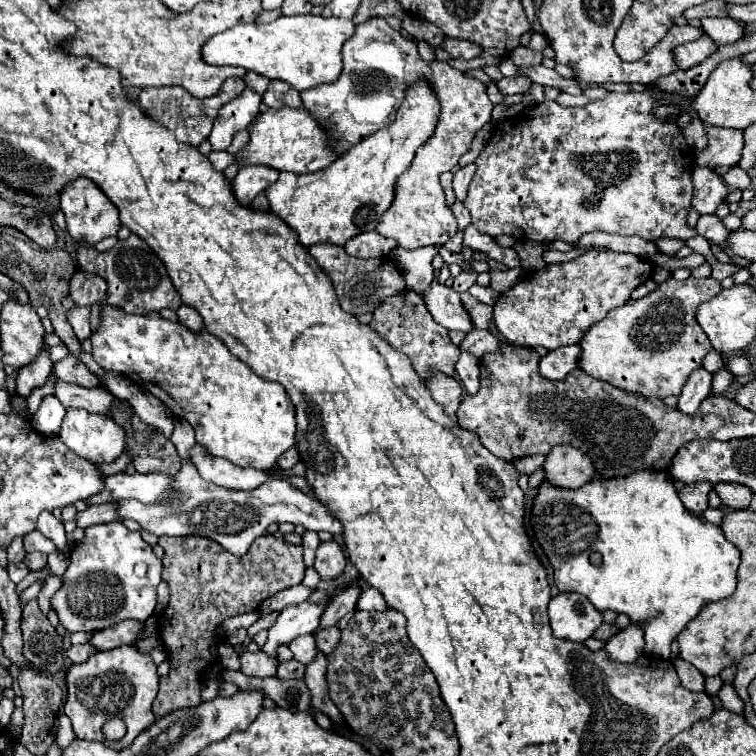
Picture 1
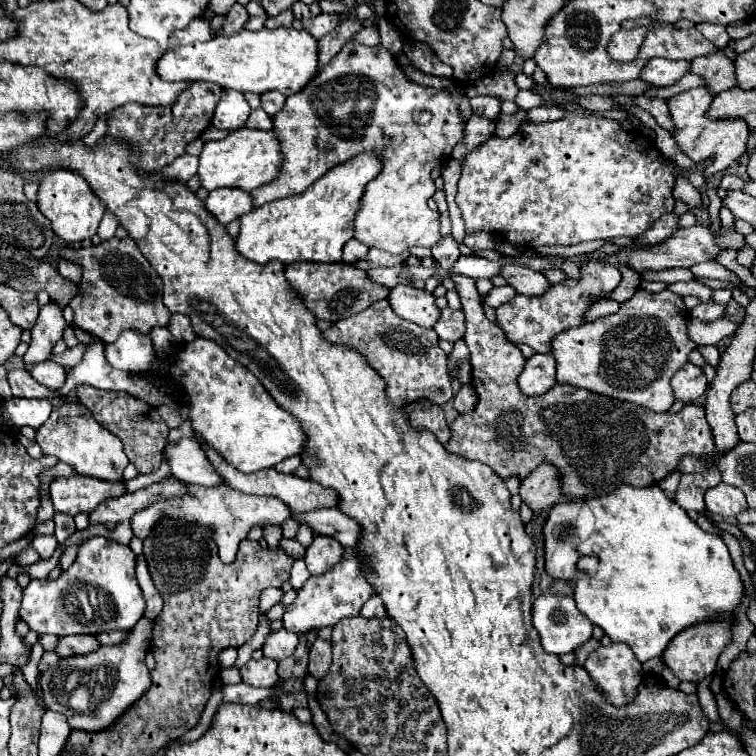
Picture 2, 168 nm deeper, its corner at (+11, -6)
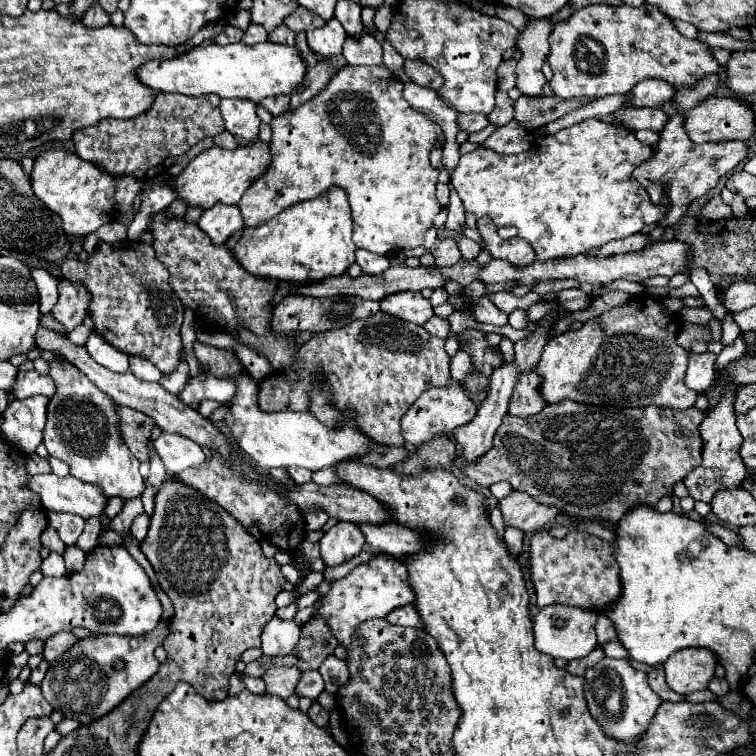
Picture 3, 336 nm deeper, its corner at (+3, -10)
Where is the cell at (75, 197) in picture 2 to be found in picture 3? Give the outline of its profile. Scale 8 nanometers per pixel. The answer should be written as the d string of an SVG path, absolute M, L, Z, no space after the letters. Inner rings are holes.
M46 150L34 158L30 174L34 194L62 218L62 228L70 236L88 236L108 224L114 214L116 178L102 172L90 162L84 162L70 150Z

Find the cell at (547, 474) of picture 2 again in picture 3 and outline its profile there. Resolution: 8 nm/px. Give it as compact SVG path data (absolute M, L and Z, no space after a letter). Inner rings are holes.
M510 492L506 498L498 500L496 506L502 512L504 524L514 526L522 532L536 532L548 526L558 514L558 508L538 504L528 494L522 492Z

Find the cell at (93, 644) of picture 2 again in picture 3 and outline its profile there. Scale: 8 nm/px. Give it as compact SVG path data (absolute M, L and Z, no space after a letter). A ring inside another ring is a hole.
M60 632L56 636L50 636L46 642L44 642L44 658L48 662L54 662L62 652L66 652L72 644L76 642L76 636L70 634L70 632Z

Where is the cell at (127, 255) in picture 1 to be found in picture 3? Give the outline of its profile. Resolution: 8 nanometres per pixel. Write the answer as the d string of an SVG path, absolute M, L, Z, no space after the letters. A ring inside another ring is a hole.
M122 240L116 244L102 242L100 250L90 254L88 260L82 262L76 258L66 258L62 262L60 270L62 270L62 278L78 280L90 290L90 294L92 294L90 316L94 318L94 330L106 342L110 342L114 348L122 350L128 356L144 356L164 374L172 374L176 370L176 366L184 354L184 346L182 346L182 338L180 338L184 306L182 306L180 298L176 296L176 292L170 288L168 270L156 258L154 248L150 244L130 242L130 240Z

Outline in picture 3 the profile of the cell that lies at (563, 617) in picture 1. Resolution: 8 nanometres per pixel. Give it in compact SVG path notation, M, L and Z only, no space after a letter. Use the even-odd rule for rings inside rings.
M570 606L542 608L534 618L534 646L536 650L552 658L564 658L564 660L584 658L598 646L594 624L596 624L596 612L590 610L580 610Z

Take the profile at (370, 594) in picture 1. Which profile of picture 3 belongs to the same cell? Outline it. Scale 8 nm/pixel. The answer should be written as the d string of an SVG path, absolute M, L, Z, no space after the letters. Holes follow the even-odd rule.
M408 604L406 608L396 608L396 610L392 610L392 612L386 616L386 620L392 622L392 624L398 624L398 626L412 626L412 628L422 628L422 626L424 626L424 624L422 624L422 618L420 618L420 614L418 614L418 610L416 610L412 604Z

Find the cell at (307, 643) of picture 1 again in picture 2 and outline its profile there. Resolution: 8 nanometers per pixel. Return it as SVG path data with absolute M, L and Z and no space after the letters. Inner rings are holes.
M278 630L278 632L268 634L268 638L262 646L262 652L266 658L284 660L284 656L292 656L292 652L296 650L296 644L298 644L296 634L288 632L288 630Z

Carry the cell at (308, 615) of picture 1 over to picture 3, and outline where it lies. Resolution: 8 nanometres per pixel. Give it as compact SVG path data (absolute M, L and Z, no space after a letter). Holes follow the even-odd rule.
M378 554L368 564L354 568L346 578L332 582L330 592L322 596L322 608L318 610L318 614L328 620L328 626L332 628L336 640L344 648L348 648L352 634L358 630L362 622L372 618L386 618L386 614L392 612L392 608L414 604L414 600L416 596L408 584L406 566L386 554Z

